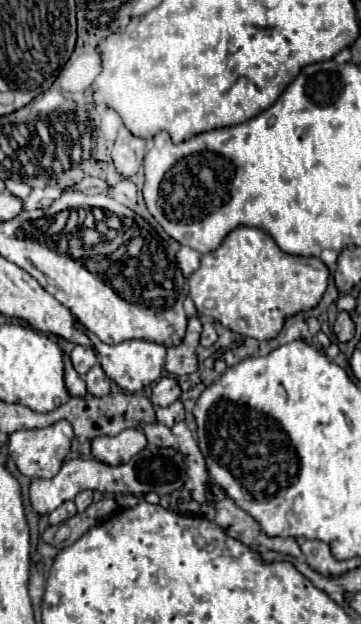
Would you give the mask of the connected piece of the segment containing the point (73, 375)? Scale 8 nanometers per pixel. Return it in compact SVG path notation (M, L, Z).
M66 357L66 361L64 361L64 365L66 365L66 387L68 387L70 395L84 397L84 395L86 395L84 381L82 381L82 377L72 369L72 363L70 363L70 359L68 359L68 357Z

